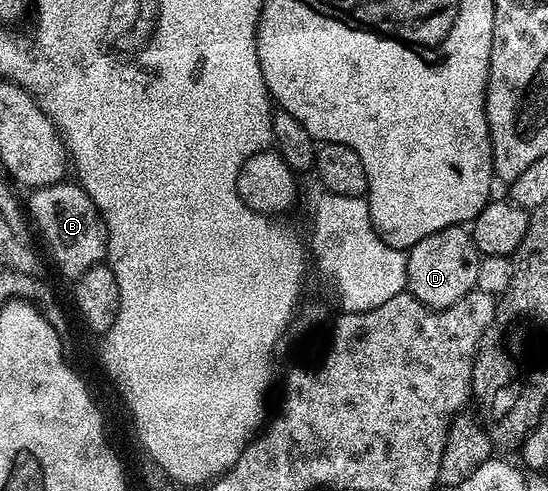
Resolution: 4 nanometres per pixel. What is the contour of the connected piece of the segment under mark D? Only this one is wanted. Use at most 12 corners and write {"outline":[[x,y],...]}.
{"outline":[[463,225],[407,250],[407,292],[445,309],[476,288],[481,253]]}

